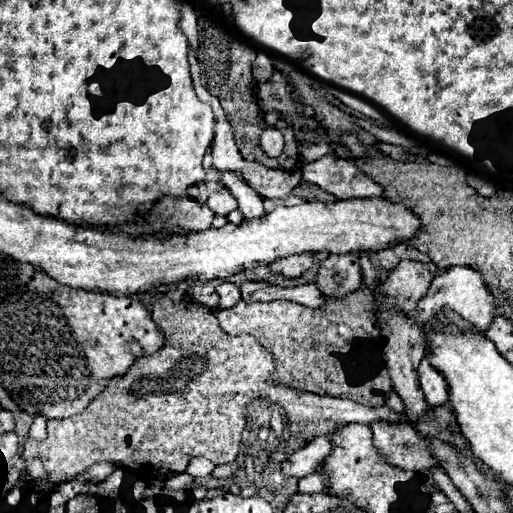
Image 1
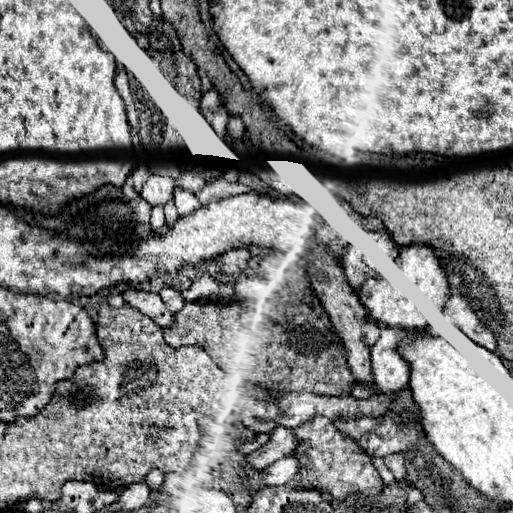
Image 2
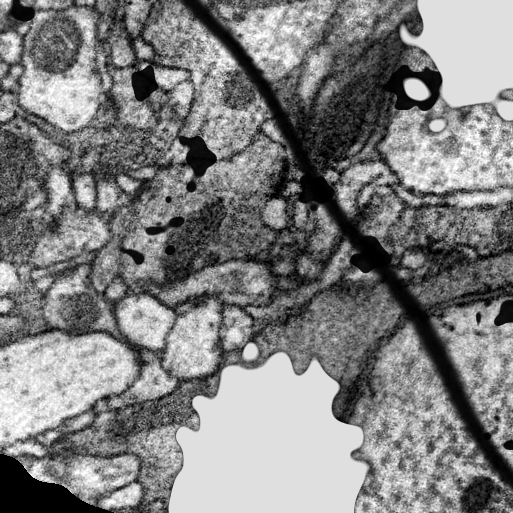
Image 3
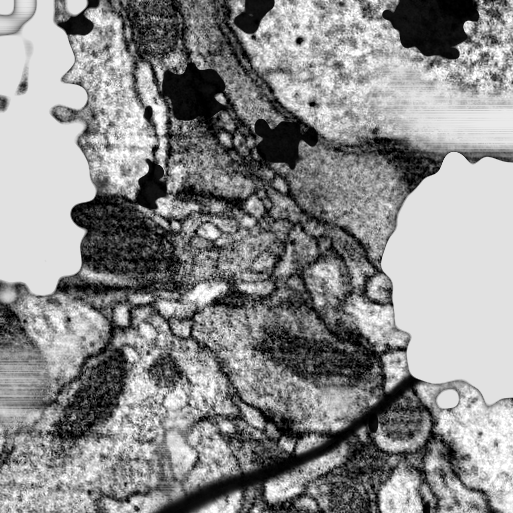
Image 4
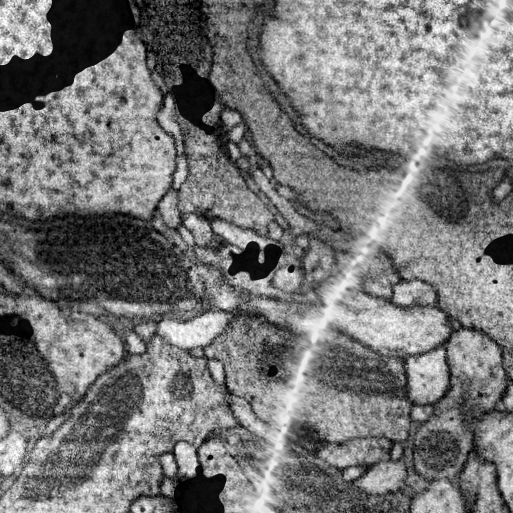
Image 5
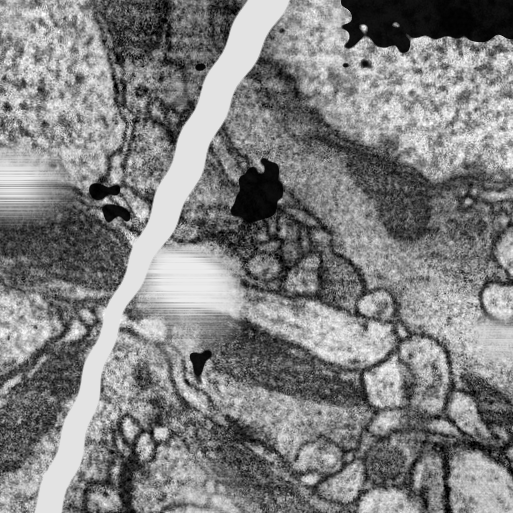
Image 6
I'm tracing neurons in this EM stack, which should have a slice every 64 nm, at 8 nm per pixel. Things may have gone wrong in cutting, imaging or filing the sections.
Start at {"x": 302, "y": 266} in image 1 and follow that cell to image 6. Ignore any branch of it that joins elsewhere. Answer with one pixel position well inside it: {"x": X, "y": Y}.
{"x": 266, "y": 267}

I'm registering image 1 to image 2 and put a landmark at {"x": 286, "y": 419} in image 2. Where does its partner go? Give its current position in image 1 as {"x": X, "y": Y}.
{"x": 329, "y": 427}

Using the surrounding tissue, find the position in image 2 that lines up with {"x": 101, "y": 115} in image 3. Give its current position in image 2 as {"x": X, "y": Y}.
{"x": 211, "y": 478}

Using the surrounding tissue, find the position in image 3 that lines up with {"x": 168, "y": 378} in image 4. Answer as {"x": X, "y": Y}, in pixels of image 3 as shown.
{"x": 235, "y": 95}

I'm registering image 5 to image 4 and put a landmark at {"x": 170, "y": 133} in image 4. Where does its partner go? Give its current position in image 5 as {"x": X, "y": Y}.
{"x": 190, "y": 159}

